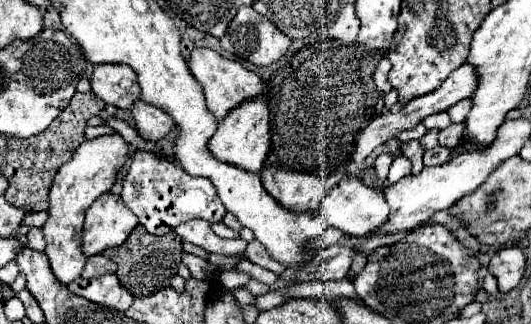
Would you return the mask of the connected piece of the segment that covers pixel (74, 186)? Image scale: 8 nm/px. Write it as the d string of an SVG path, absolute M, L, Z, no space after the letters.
M113 133L81 143L73 153L71 161L57 171L49 193L49 219L43 225L43 235L47 241L45 255L49 257L55 277L63 285L81 277L81 271L87 261L85 255L81 253L81 231L83 231L85 211L91 207L95 199L111 191L111 187L117 181L117 173L125 165L127 157L129 157L129 143L119 133Z

